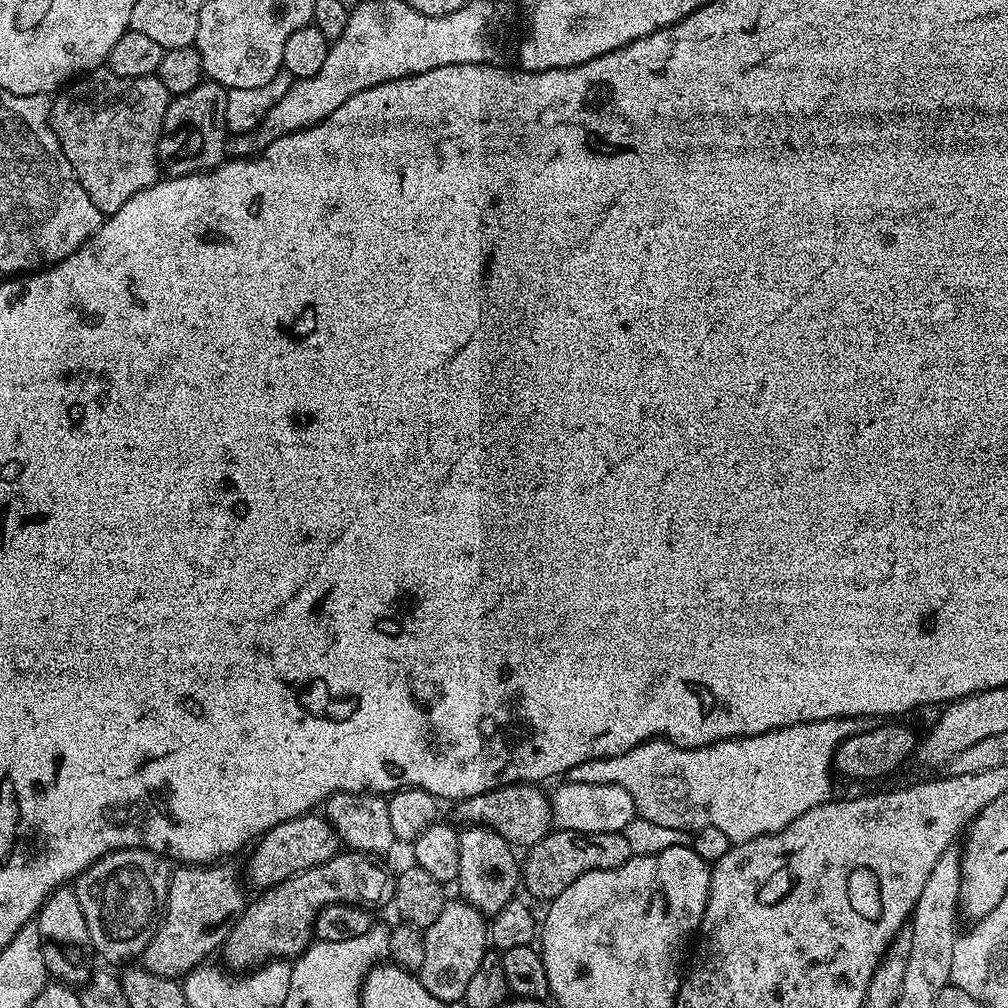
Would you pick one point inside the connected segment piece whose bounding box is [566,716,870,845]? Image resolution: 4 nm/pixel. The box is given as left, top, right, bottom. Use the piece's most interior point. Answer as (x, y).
(751, 787)

